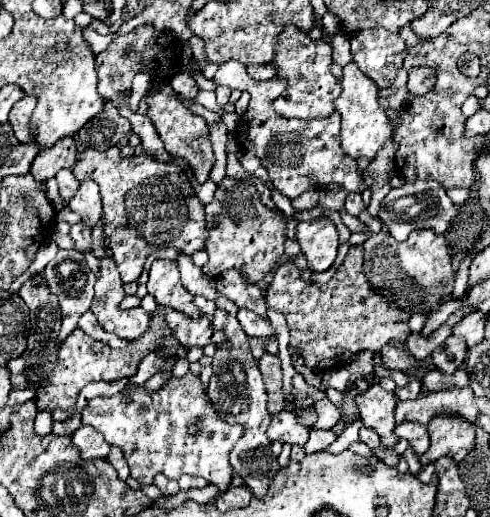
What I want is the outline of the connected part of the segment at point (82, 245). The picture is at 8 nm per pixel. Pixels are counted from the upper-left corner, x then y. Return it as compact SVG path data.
M75 224L71 226L71 240L75 242L75 250L79 252L91 252L93 250L93 240L91 240L91 230L85 224Z

